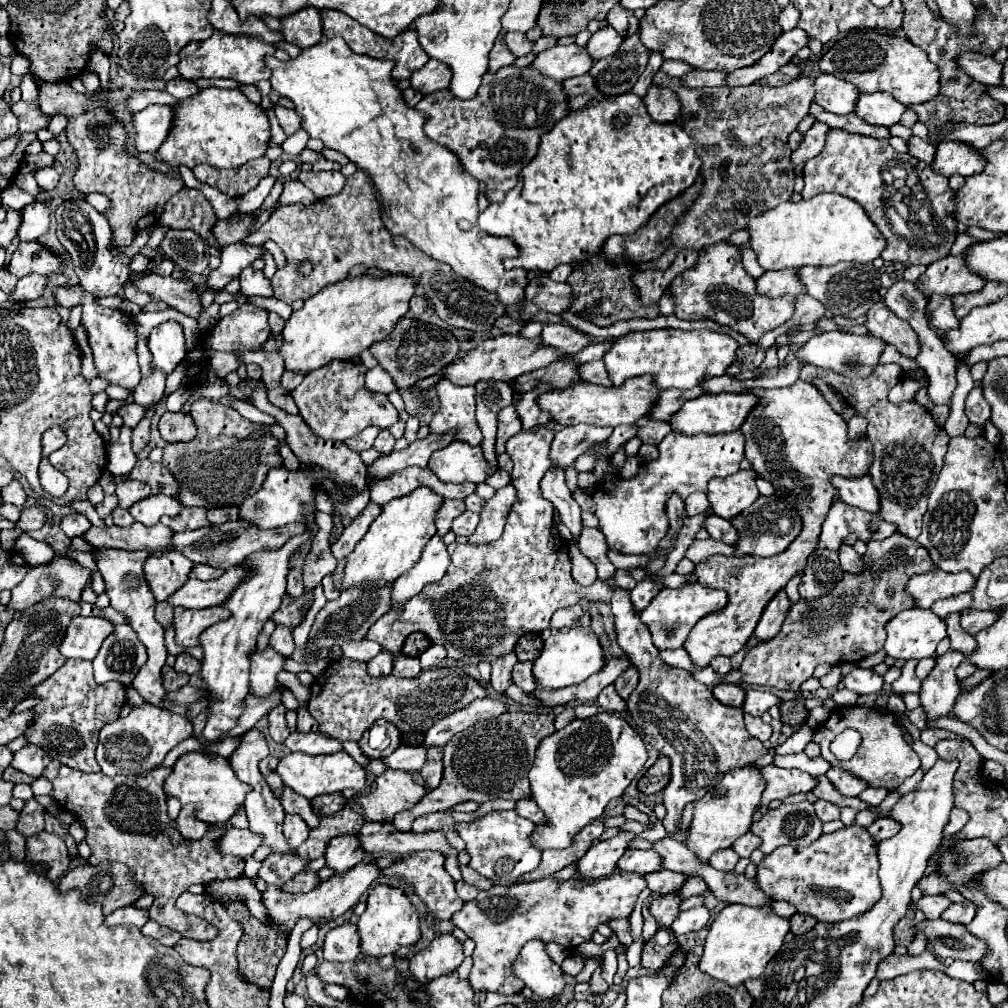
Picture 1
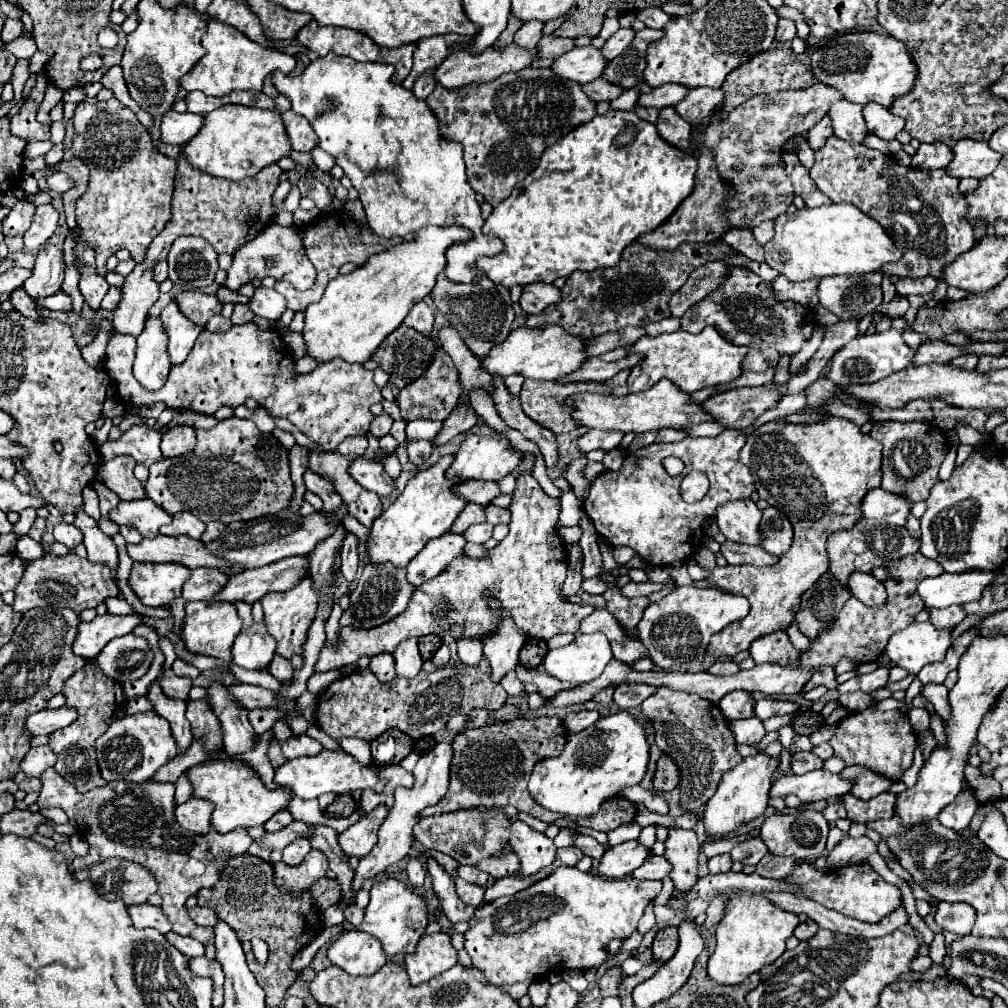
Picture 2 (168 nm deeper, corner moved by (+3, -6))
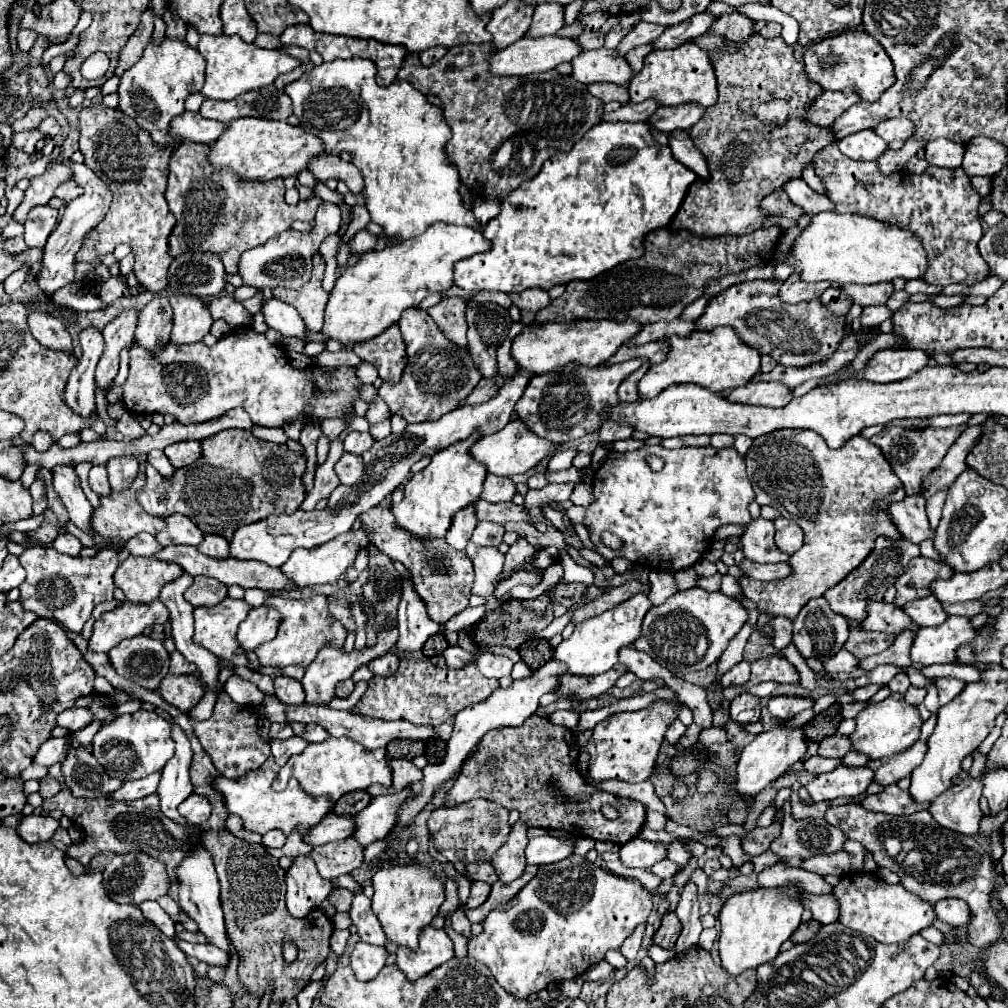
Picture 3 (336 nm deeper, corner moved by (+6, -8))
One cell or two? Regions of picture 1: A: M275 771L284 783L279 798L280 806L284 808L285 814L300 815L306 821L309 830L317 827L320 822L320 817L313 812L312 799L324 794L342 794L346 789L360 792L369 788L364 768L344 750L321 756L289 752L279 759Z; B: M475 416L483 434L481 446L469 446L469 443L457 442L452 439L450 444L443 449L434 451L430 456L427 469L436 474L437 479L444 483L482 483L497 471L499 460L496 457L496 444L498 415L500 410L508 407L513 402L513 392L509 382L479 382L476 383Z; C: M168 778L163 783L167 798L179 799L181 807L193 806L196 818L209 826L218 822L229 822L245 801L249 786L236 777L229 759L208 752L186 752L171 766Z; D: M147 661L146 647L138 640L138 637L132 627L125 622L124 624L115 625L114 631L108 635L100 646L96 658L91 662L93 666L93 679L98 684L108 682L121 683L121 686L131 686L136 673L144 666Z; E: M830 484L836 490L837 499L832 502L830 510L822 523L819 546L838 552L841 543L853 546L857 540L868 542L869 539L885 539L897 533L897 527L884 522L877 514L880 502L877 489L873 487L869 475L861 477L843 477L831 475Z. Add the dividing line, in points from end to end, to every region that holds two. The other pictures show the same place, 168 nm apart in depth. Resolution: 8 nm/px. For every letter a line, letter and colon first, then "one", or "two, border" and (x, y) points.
A: two, border (284, 786), (286, 785), (310, 800)
B: two, border (481, 446), (483, 457), (496, 468)
C: one
D: one
E: two, border (837, 498), (857, 508), (876, 513)

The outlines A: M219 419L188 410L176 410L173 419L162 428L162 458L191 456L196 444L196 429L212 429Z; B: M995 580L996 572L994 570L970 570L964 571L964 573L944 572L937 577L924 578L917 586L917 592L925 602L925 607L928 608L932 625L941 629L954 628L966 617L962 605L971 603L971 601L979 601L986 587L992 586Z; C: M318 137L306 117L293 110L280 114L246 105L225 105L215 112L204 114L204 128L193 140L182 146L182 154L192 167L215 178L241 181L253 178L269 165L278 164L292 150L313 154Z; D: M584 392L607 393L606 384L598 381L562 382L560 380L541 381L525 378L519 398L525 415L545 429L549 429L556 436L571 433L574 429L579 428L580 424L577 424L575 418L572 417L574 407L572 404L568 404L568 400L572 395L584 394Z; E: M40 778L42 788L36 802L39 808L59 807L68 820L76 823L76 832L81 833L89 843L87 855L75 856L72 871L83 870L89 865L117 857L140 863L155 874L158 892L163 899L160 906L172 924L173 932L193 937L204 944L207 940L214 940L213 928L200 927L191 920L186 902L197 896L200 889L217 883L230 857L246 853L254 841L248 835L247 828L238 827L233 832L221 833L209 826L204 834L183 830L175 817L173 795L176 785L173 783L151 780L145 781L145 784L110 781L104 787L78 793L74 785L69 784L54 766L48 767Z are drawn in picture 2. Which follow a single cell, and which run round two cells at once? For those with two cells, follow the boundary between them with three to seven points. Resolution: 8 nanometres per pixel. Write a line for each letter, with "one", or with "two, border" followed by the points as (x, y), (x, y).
A: two, border (195, 429), (188, 425), (177, 425), (172, 426), (162, 434)
B: two, border (961, 606), (955, 604), (942, 608), (928, 608)
C: two, border (281, 114), (280, 116), (292, 149)
D: one
E: one

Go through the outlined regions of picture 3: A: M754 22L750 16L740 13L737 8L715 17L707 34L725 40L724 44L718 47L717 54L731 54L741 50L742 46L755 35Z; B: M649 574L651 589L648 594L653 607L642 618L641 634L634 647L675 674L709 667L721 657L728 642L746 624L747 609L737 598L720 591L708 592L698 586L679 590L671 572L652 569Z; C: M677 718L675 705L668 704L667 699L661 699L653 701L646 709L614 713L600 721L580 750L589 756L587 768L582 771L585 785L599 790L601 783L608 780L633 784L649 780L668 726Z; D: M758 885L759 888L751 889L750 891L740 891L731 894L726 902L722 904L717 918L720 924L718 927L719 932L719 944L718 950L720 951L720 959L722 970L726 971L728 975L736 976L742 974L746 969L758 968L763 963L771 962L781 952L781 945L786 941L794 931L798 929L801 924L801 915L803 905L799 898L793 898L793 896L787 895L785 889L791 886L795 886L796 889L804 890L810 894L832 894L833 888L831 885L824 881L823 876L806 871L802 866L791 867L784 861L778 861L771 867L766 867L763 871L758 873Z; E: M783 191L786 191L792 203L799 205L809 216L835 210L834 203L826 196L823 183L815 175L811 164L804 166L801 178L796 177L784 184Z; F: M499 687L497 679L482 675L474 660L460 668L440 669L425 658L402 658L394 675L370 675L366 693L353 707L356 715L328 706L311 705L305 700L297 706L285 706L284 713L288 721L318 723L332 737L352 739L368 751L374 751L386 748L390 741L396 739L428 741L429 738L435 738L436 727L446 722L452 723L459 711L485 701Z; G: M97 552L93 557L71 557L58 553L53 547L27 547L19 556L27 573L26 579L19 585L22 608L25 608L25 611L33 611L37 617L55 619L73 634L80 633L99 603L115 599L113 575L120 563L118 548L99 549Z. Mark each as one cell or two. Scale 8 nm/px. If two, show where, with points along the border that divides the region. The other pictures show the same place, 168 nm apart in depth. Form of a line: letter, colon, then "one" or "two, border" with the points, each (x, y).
A: one
B: two, border (678, 591), (671, 594), (661, 604), (653, 606)
C: one
D: two, border (759, 887), (784, 885), (787, 887)
E: two, border (800, 178), (815, 190), (824, 194)
F: two, border (356, 714), (384, 720), (404, 719), (414, 724), (432, 726), (434, 728)
G: one

